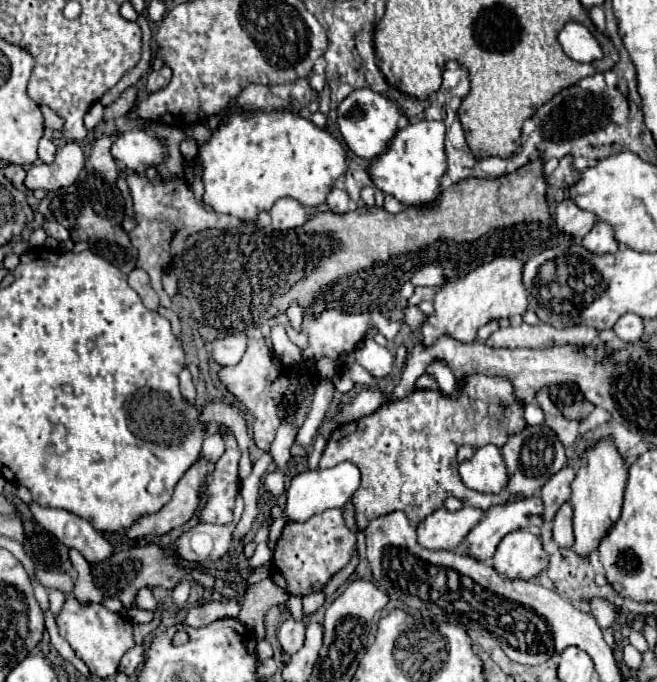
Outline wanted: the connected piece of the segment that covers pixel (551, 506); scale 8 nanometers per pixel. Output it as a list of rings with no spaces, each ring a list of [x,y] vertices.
[[[566,465],[554,477],[550,477],[550,481],[542,487],[540,497],[544,499],[544,505],[546,505],[544,521],[552,521],[556,511],[562,507],[562,503],[566,503],[570,499],[570,485],[574,481],[574,475],[576,475],[574,469],[570,465]]]

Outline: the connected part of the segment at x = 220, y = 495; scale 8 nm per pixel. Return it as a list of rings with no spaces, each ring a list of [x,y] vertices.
[[[222,427],[222,433],[226,441],[226,451],[206,479],[204,485],[206,499],[202,505],[202,521],[216,523],[216,525],[224,525],[232,521],[234,499],[240,491],[240,479],[238,479],[240,449],[236,445],[234,435],[228,433],[226,427]]]

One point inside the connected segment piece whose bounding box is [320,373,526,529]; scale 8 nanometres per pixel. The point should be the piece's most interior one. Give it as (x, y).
(406, 451)

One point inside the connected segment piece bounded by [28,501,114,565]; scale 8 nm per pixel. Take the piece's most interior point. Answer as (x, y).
(75, 532)

